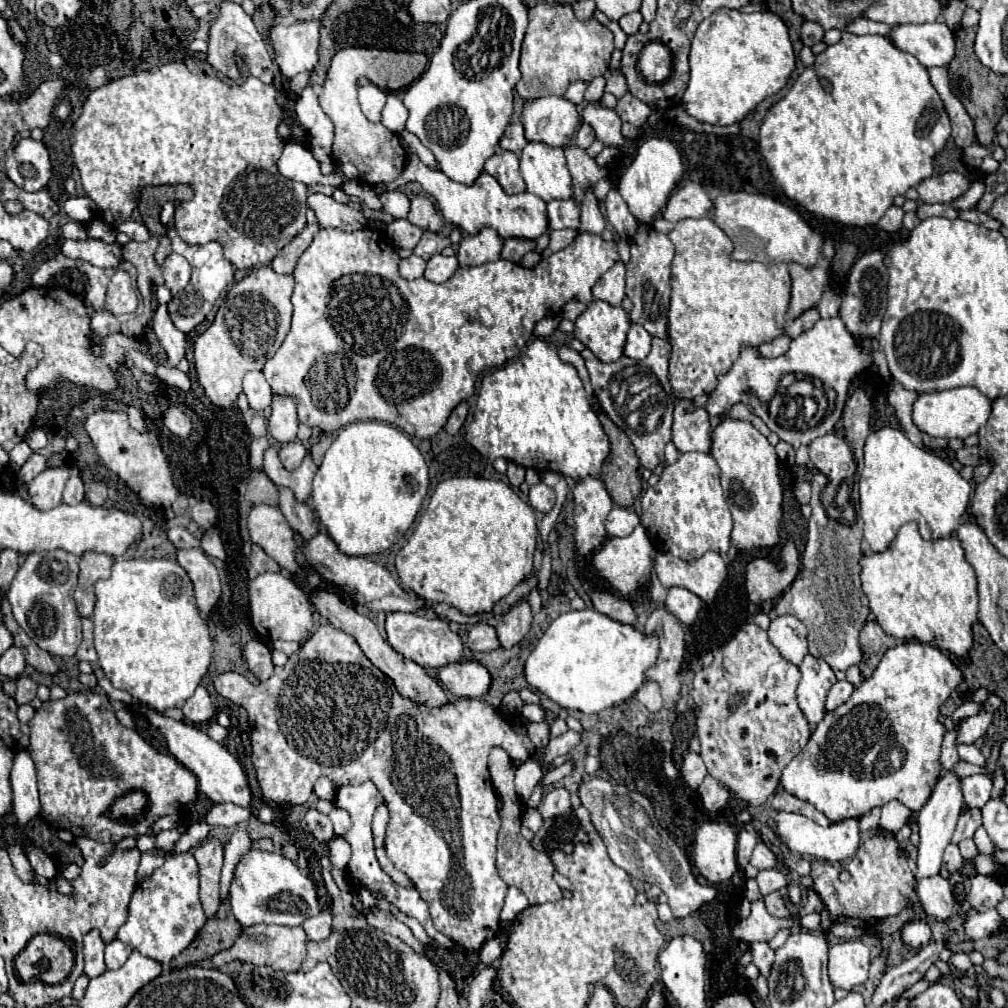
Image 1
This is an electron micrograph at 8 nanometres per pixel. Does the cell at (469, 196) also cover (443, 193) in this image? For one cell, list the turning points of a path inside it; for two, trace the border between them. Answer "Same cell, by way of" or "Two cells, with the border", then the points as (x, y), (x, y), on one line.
Same cell, by way of (455, 199)

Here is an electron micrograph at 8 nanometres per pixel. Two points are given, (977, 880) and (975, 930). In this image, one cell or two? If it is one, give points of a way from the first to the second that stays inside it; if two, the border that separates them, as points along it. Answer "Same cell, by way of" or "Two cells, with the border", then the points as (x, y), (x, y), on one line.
Two cells, with the border (968, 908), (972, 908), (976, 911), (987, 911), (988, 909), (996, 908)

